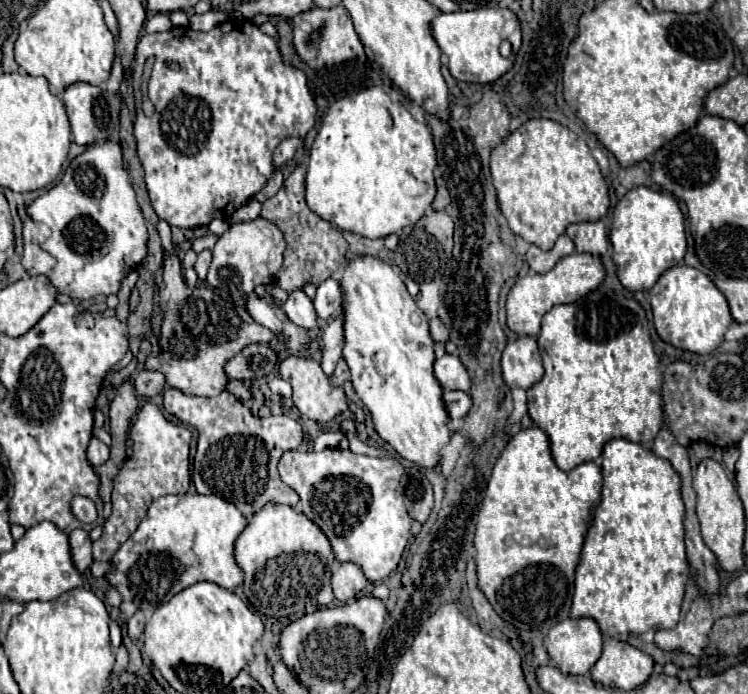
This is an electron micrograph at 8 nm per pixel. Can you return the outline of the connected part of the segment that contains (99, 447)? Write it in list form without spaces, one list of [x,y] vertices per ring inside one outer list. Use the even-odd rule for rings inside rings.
[[[92,437],[88,445],[88,461],[92,465],[102,465],[108,461],[108,457],[110,457],[110,449],[98,437]]]

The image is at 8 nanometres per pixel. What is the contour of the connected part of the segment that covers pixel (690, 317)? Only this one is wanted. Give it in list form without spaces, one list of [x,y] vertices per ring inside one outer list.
[[[674,265],[648,293],[654,313],[654,327],[662,341],[698,355],[712,353],[724,341],[724,333],[732,323],[728,301],[702,271],[688,265]]]

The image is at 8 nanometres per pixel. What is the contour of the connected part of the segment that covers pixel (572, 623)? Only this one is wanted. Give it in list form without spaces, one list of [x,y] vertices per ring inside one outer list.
[[[566,619],[544,637],[552,663],[570,675],[586,675],[602,653],[602,635],[594,619]]]

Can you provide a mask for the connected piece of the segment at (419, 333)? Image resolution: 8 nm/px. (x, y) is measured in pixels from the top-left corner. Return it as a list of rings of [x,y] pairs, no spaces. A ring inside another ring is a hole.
[[[372,255],[352,257],[342,267],[340,289],[344,299],[342,357],[350,367],[356,395],[368,407],[374,429],[386,443],[404,459],[432,469],[452,431],[446,425],[442,387],[432,375],[434,341],[426,315],[416,307],[396,269]]]

